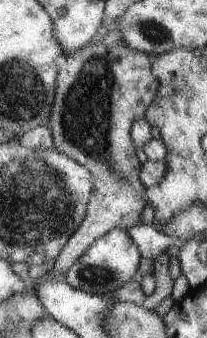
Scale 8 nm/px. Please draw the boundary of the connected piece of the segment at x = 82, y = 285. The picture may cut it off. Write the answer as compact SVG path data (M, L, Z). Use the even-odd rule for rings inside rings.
M117 227L106 231L95 239L78 259L66 270L64 281L73 288L86 293L102 294L118 289L122 283L128 283L138 269L141 255L134 242L124 230Z

